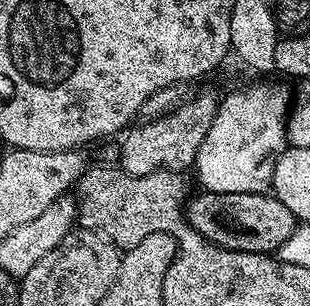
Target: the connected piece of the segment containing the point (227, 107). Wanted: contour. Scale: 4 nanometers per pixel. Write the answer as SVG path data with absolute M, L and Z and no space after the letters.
M279 82L255 84L219 98L217 116L213 116L213 124L209 124L209 132L201 140L201 148L197 148L193 167L204 191L262 194L271 190L275 162L289 146L286 120L290 102L290 92Z

